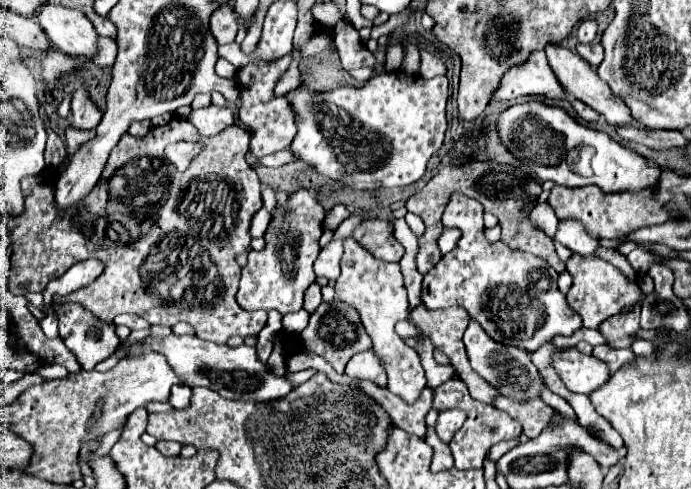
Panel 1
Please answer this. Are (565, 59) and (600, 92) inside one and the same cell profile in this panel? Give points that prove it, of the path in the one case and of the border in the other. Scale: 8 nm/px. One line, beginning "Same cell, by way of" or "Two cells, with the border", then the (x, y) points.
Same cell, by way of (583, 73)

